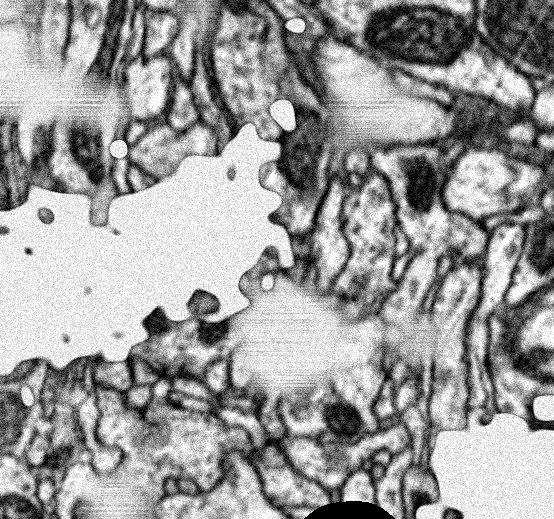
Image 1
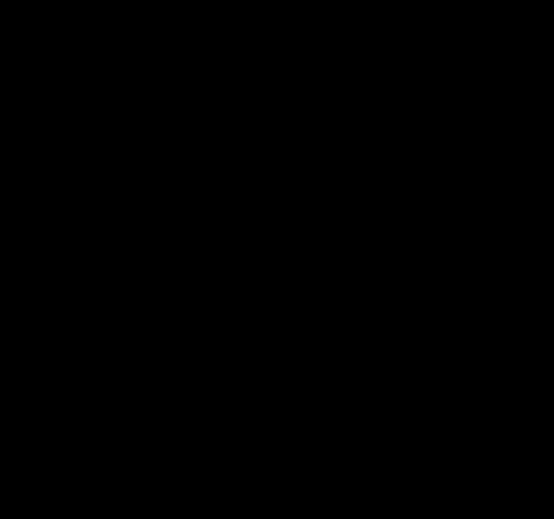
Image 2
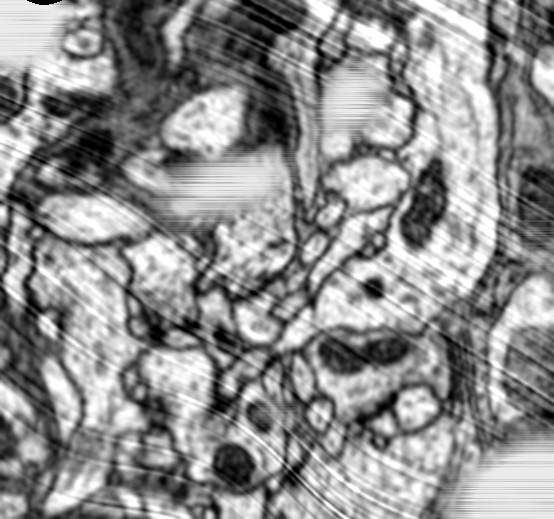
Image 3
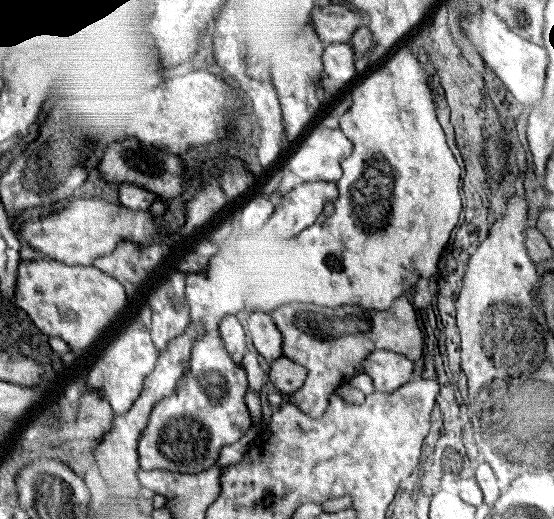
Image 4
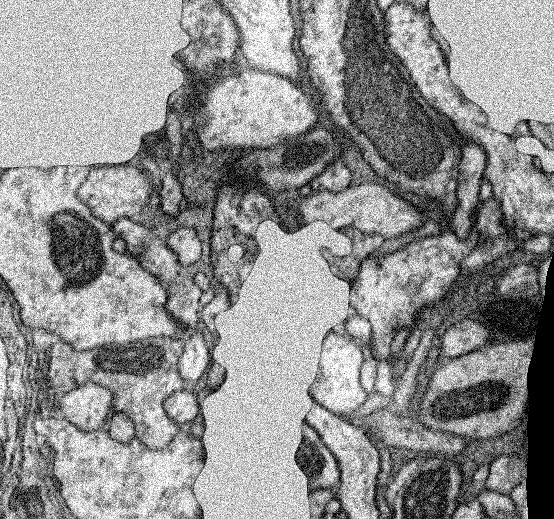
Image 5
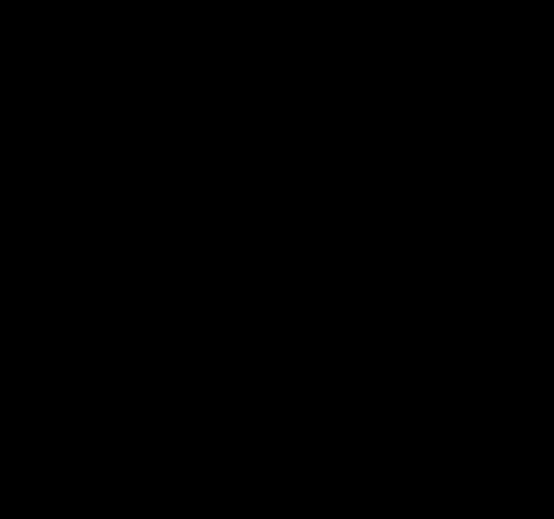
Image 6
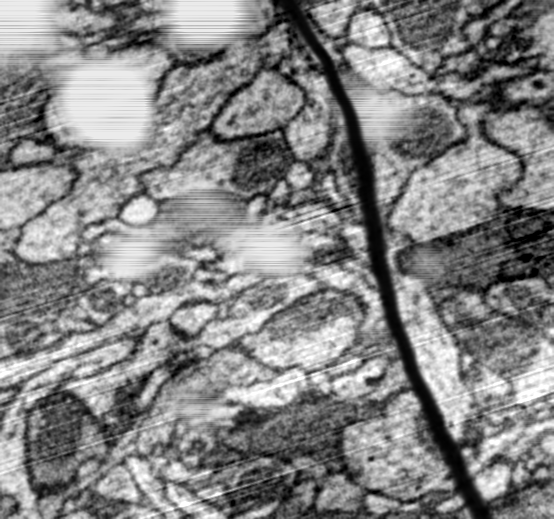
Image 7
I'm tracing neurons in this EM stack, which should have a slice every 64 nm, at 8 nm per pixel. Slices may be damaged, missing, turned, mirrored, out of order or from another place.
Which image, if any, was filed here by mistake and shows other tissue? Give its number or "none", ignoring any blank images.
7

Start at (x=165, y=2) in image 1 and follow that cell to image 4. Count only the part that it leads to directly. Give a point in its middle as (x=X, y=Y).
(x=333, y=25)

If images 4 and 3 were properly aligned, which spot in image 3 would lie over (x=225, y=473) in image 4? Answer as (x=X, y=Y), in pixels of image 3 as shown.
(x=264, y=501)

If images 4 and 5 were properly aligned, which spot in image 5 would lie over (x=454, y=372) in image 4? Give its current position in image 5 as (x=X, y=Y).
(x=18, y=416)

